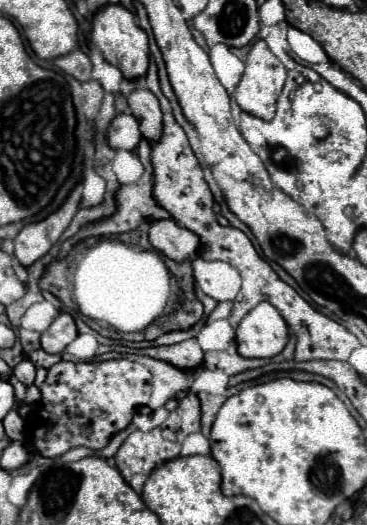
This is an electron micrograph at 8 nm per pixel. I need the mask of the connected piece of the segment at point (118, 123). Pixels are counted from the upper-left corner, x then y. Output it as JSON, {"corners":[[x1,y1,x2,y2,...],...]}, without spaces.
{"corners":[[117,114,107,128,107,144,113,150,135,150,141,142,141,132,135,116]]}

